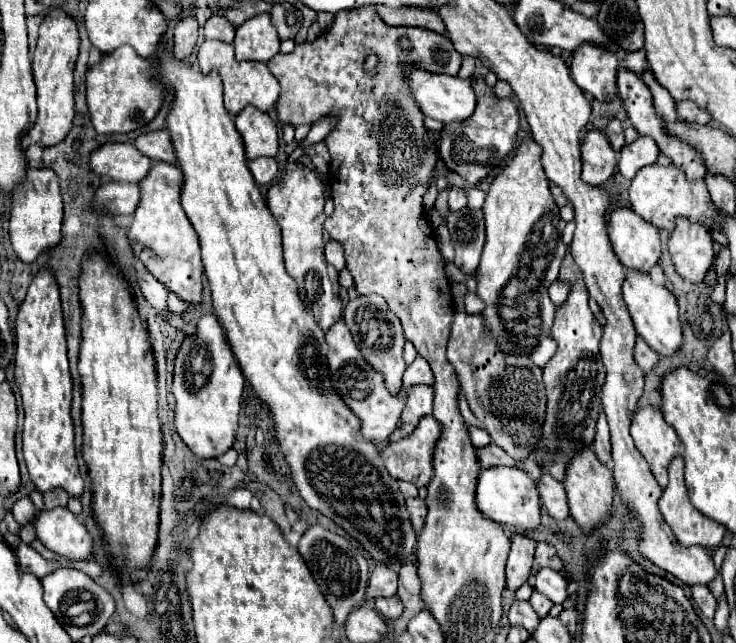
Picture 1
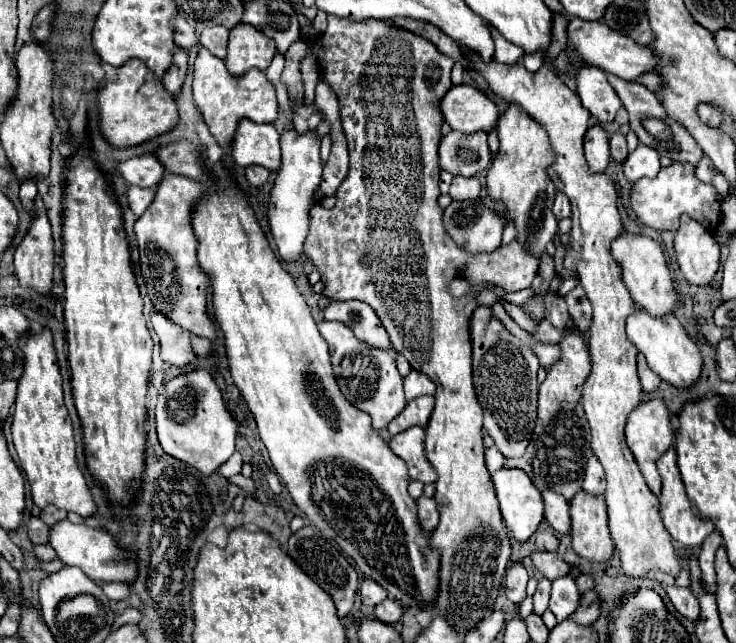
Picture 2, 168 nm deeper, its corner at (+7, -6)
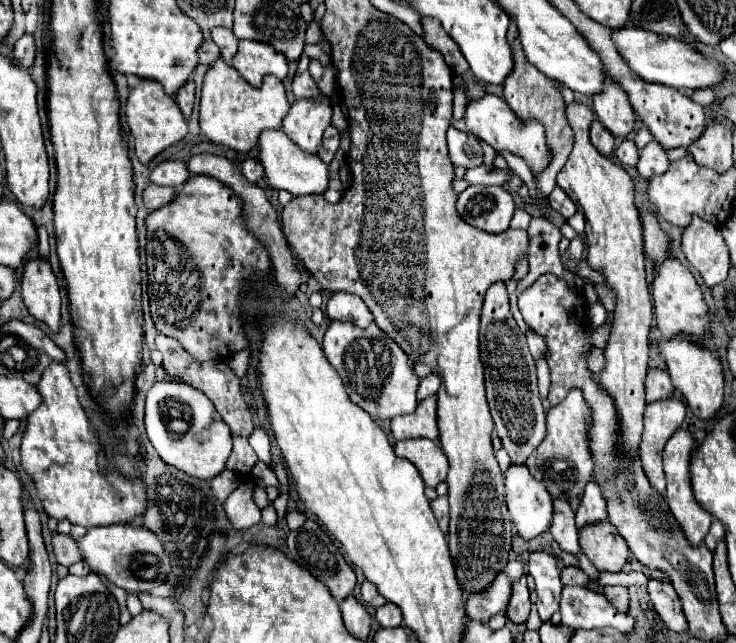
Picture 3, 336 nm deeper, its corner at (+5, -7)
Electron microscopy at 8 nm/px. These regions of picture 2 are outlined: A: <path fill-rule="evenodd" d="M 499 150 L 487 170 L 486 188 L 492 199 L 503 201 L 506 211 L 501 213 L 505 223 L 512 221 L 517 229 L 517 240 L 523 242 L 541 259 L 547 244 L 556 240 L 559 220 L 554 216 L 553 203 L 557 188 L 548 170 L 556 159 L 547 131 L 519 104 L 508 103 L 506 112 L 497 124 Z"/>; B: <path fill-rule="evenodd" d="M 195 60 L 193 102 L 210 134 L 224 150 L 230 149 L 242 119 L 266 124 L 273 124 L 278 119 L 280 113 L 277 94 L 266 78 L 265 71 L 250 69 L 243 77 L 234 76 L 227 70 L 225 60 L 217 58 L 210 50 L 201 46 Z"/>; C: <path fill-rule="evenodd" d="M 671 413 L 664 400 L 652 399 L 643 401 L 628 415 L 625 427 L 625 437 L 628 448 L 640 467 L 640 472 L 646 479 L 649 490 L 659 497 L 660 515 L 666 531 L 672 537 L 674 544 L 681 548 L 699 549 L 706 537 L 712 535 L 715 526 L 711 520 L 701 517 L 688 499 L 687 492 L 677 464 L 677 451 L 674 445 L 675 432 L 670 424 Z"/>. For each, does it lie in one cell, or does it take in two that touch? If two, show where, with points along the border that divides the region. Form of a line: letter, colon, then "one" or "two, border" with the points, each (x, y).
A: one
B: one
C: two, border (673, 444), (656, 461), (656, 468), (661, 482), (659, 496)

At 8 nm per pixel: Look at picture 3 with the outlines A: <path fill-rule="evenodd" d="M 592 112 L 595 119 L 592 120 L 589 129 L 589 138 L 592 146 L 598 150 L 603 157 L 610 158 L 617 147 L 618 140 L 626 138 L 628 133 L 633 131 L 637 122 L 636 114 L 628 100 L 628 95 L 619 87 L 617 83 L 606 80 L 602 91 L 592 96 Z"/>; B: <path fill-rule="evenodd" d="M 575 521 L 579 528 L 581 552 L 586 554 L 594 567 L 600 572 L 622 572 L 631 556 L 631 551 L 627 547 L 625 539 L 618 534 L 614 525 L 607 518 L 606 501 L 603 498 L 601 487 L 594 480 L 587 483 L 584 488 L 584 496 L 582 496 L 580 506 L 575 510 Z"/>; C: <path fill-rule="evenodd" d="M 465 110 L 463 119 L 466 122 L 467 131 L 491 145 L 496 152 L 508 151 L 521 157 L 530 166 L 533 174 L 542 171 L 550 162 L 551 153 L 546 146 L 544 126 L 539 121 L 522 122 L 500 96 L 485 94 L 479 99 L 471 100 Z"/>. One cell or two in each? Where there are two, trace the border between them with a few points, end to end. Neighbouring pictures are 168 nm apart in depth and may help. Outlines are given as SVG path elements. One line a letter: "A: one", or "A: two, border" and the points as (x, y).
A: two, border (595, 119), (599, 120), (618, 139)
B: two, border (607, 518), (598, 522), (590, 522), (579, 528)
C: one

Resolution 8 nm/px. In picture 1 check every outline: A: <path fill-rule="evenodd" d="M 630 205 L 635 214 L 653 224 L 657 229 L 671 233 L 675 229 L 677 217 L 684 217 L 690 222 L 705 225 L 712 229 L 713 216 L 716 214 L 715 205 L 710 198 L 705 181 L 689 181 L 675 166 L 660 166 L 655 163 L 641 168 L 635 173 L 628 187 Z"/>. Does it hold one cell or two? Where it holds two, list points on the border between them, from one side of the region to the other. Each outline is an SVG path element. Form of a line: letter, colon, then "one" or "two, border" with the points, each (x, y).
A: one

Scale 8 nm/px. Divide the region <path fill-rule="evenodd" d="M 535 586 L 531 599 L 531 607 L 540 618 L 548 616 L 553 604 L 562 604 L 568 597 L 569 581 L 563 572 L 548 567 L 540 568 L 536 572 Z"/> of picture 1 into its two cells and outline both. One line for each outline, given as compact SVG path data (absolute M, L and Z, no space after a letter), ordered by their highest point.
M544 567L536 573L534 590L543 593L554 604L562 604L567 599L567 589L570 588L563 572Z
M533 589L531 599L528 601L531 603L531 607L539 615L540 618L548 616L550 608L553 607L554 602L547 599L543 593L537 592Z

